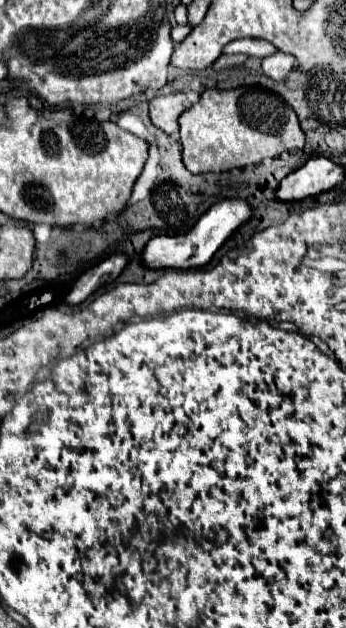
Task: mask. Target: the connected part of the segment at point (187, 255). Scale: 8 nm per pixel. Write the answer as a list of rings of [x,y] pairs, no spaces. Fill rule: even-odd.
[[[220,199],[216,205],[212,205],[212,209],[208,209],[208,213],[204,213],[204,217],[200,217],[200,221],[184,235],[162,235],[162,237],[154,237],[148,241],[144,253],[142,253],[142,261],[146,267],[152,269],[164,269],[164,267],[176,267],[176,269],[196,269],[196,267],[204,267],[214,253],[232,237],[234,231],[238,231],[246,221],[250,221],[254,209],[248,201],[244,199]]]

